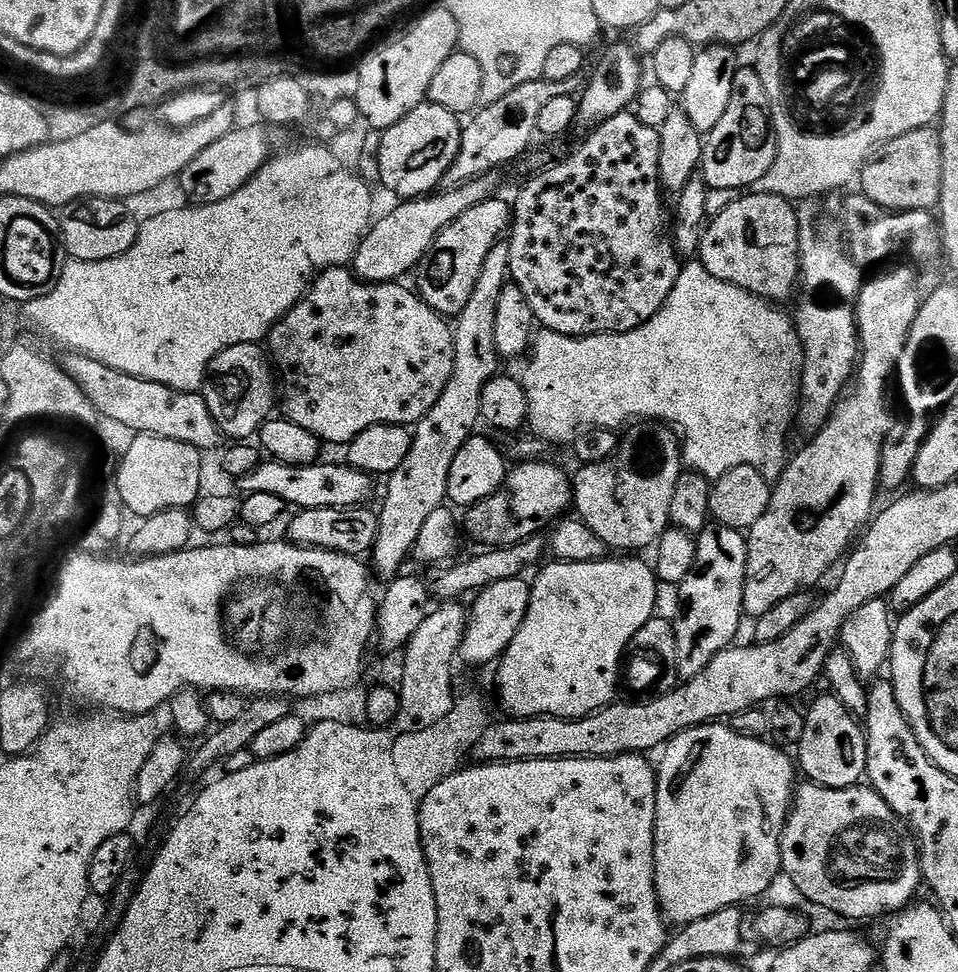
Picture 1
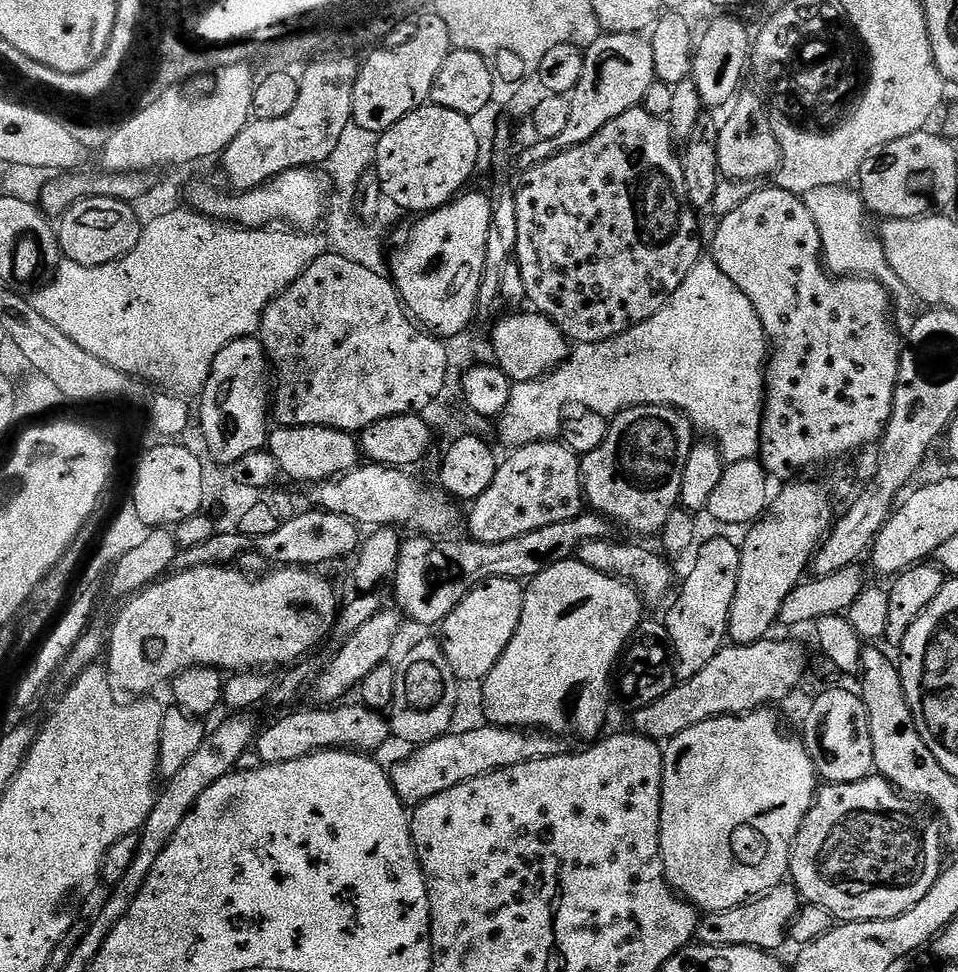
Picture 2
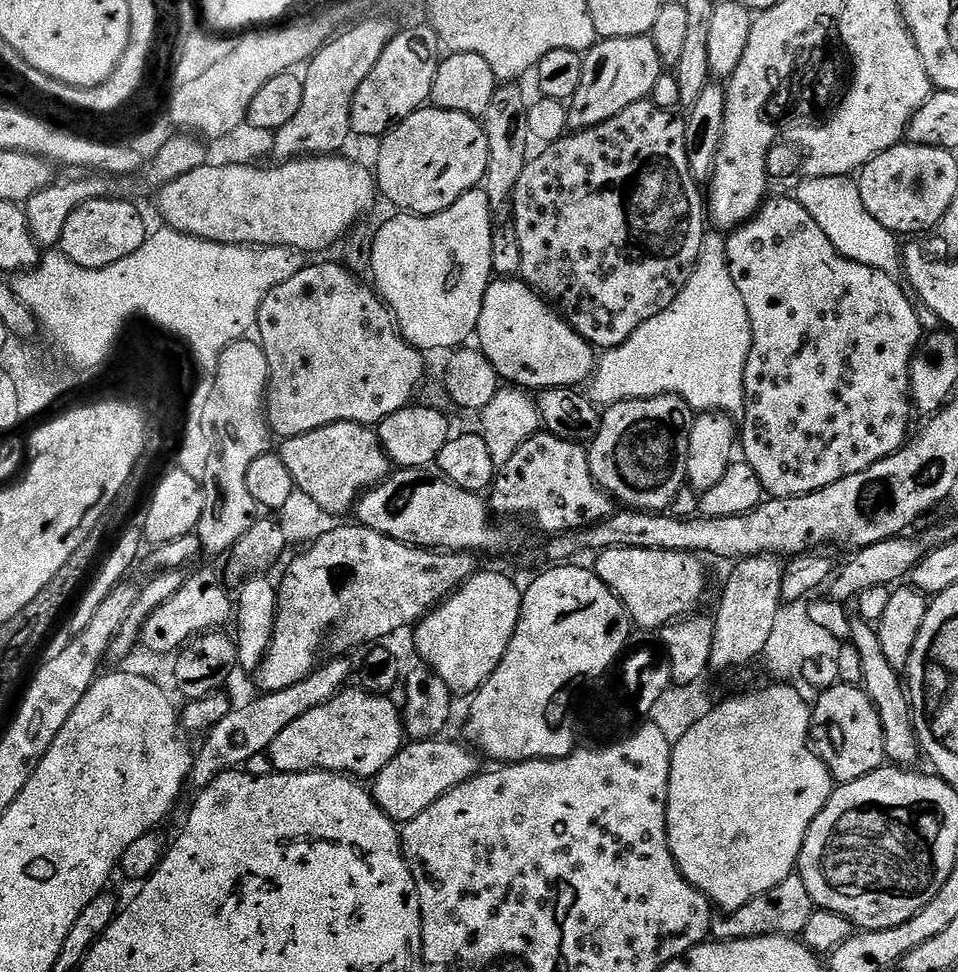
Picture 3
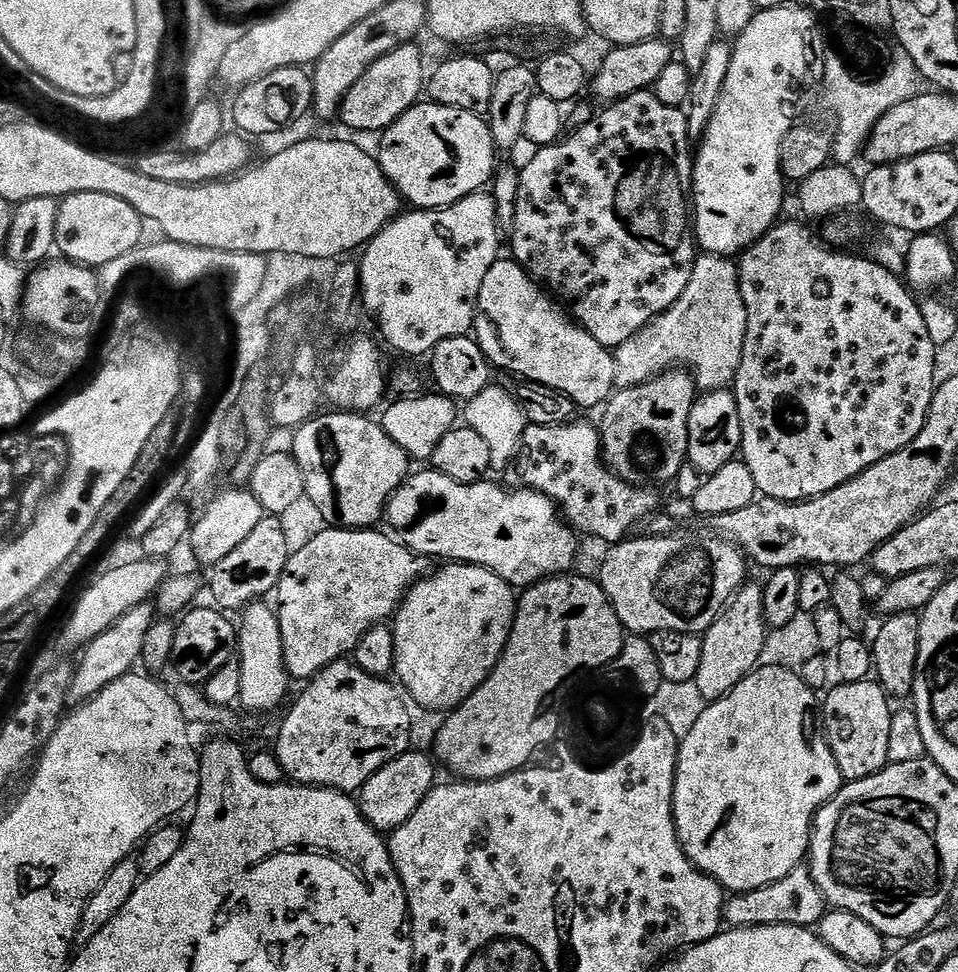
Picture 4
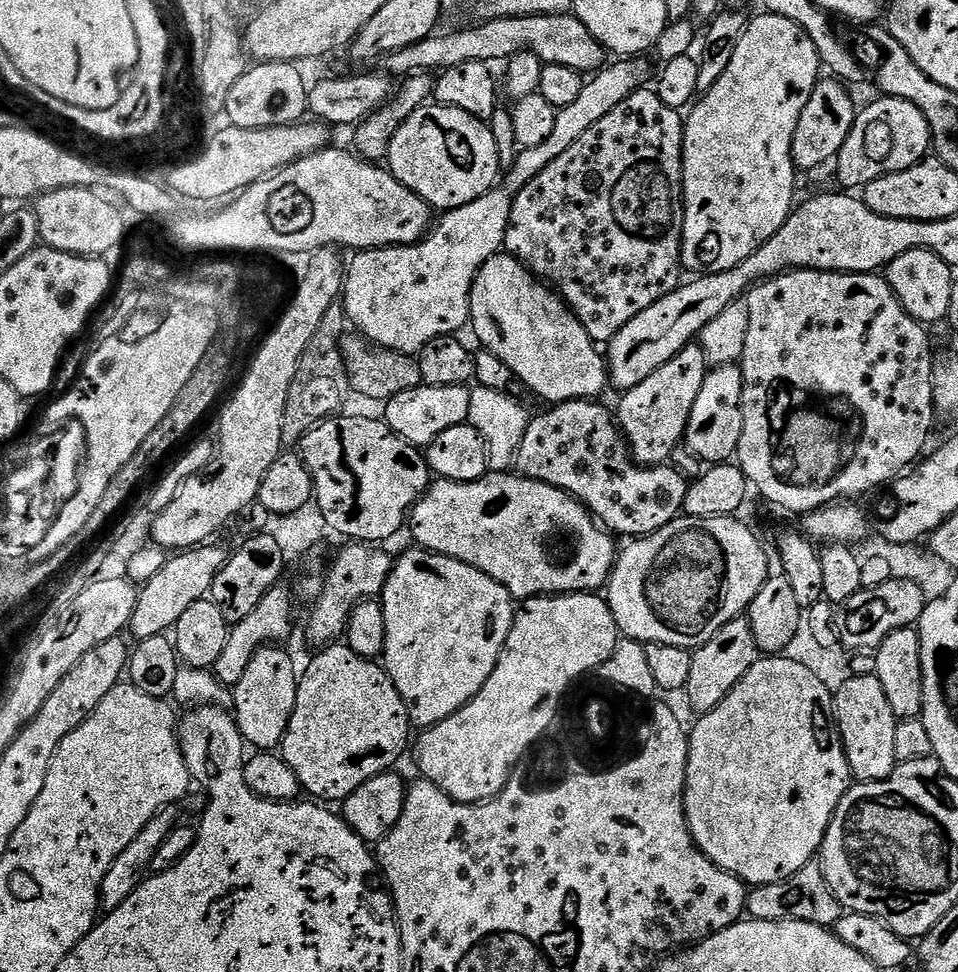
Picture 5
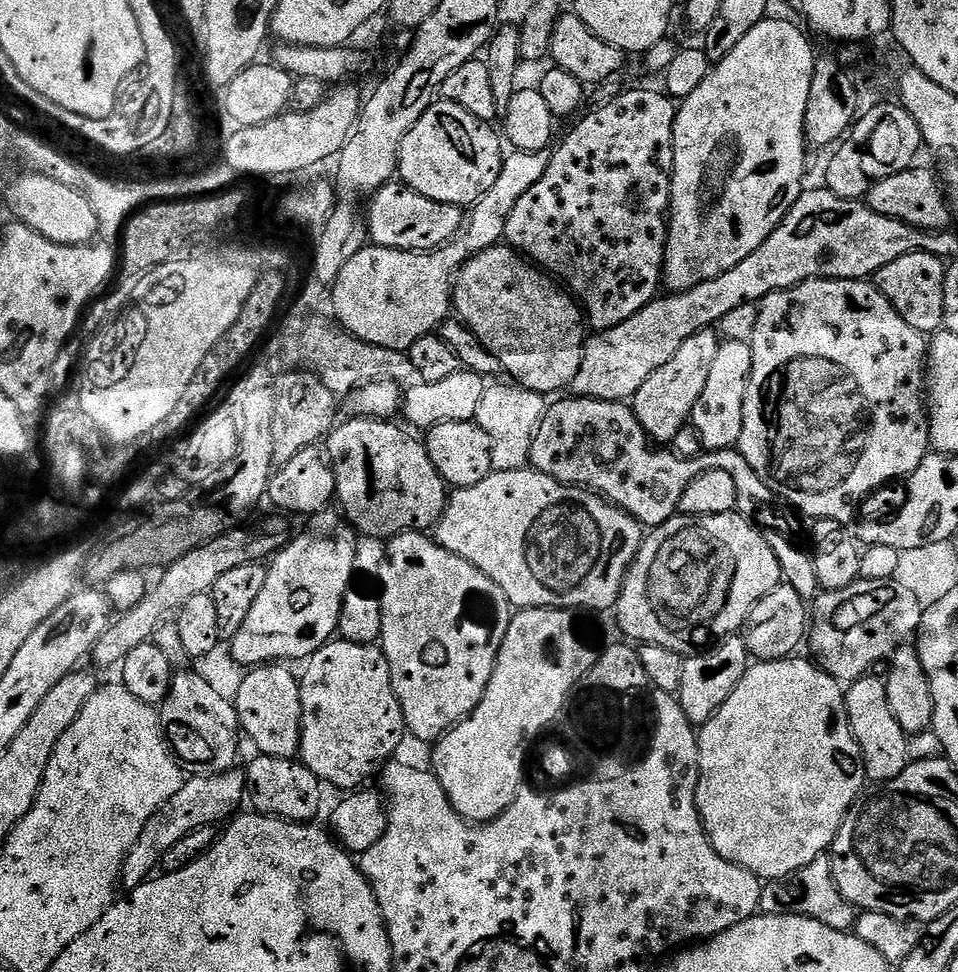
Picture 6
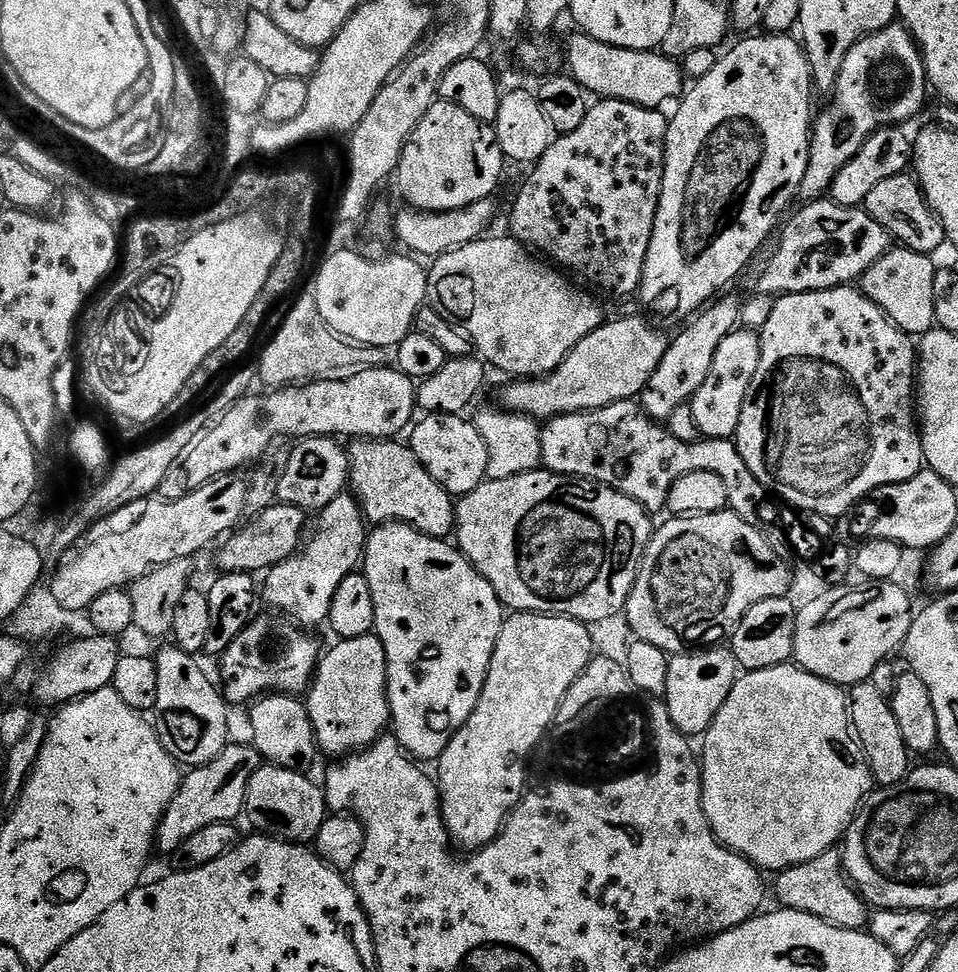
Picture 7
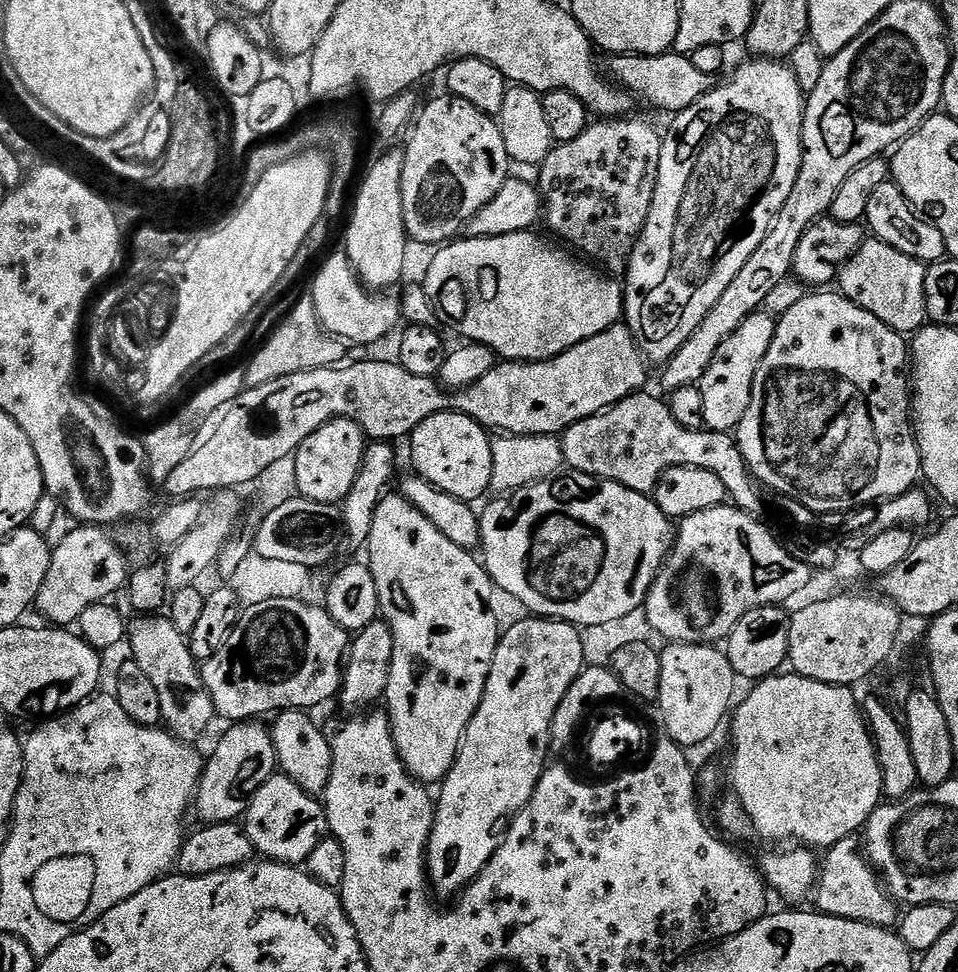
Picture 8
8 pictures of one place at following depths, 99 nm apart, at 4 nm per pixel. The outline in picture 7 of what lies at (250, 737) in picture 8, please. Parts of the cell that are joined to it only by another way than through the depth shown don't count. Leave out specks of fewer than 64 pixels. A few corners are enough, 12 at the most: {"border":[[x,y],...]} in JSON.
{"border":[[229,743],[181,779],[156,831],[172,853],[244,810],[262,757]]}

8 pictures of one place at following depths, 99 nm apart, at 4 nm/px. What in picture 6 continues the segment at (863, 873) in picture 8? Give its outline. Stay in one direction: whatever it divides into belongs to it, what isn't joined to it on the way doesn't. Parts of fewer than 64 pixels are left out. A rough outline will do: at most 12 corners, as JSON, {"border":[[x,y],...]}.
{"border":[[827,855],[760,890],[765,916],[852,932],[858,915]]}

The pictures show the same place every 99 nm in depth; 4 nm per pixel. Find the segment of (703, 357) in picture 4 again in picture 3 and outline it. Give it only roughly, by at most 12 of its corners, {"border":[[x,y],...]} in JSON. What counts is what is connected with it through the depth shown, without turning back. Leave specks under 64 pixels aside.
{"border":[[719,231],[670,307],[597,359],[597,405],[743,413],[752,331]]}

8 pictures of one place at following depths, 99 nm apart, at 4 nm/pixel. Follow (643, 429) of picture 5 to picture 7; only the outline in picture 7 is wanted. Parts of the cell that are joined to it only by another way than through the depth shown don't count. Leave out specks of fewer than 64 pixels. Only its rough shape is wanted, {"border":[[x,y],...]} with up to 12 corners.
{"border":[[734,297],[709,303],[671,337],[638,397],[667,422],[706,382],[722,338],[737,331]]}

